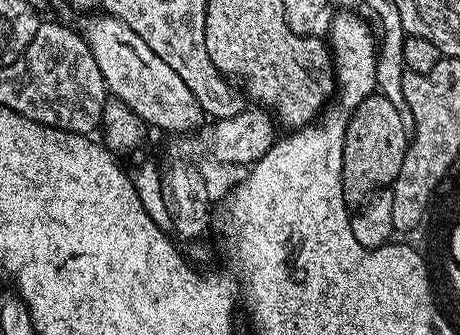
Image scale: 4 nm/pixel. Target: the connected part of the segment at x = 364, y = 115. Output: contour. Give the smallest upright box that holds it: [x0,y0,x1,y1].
[340,93,410,209]

